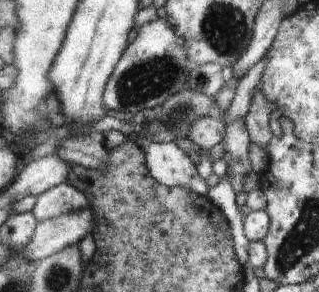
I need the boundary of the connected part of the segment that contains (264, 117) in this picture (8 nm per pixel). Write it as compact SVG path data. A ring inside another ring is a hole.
M258 85L244 120L251 141L263 148L274 136L270 128L270 113L273 110L274 105L265 99L264 93L259 89Z

